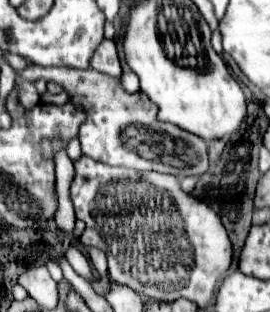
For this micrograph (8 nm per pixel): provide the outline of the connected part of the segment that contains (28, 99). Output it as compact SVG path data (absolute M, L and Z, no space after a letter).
M17 81L19 83L19 101L25 105L25 109L33 109L39 103L39 93L35 91L35 85L31 81Z

